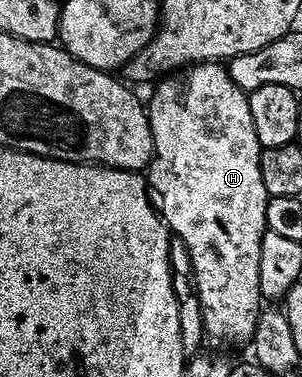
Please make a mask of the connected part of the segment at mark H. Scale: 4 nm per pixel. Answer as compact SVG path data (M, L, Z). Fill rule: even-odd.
M221 62L193 64L185 75L183 83L177 83L174 77L163 78L153 88L155 91L150 103L148 99L154 142L154 156L150 158L148 168L148 187L160 204L162 222L188 249L194 270L194 290L200 301L207 336L222 343L246 345L251 342L258 315L264 306L260 293L260 241L267 231L268 198L264 177L260 177L264 148L256 137L256 125L252 125L249 94L232 81L229 70Z

